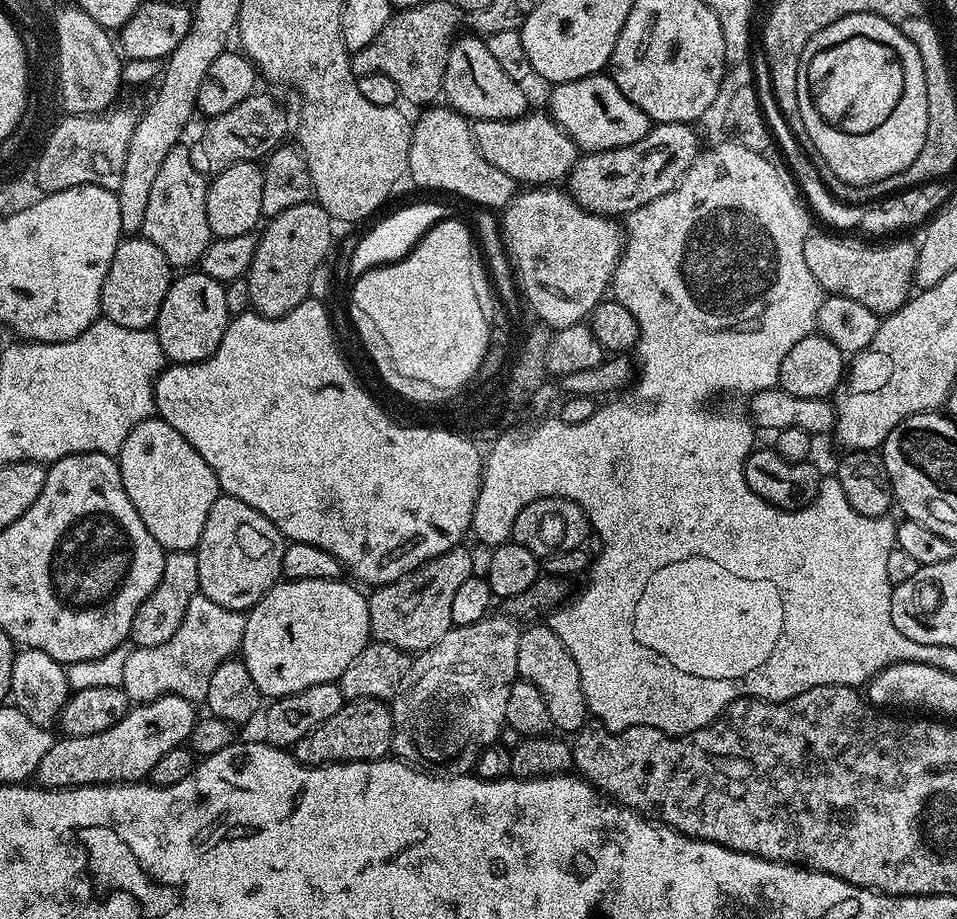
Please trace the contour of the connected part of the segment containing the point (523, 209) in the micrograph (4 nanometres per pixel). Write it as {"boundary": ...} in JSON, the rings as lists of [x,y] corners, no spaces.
{"boundary":[[[532,186],[517,191],[515,198],[502,212],[502,235],[514,265],[519,291],[536,311],[535,319],[553,330],[587,321],[596,305],[605,299],[626,243],[625,229],[621,225],[619,228],[615,219],[588,212],[578,206],[567,191],[560,189],[559,192],[558,189],[556,186]]]}

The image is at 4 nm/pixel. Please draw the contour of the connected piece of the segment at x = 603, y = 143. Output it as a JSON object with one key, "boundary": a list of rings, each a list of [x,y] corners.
{"boundary":[[[597,74],[578,78],[574,82],[562,82],[551,89],[552,97],[548,104],[550,115],[556,125],[574,141],[577,149],[585,153],[601,152],[618,146],[630,146],[638,138],[646,138],[650,127],[648,115],[612,81],[611,75]]]}

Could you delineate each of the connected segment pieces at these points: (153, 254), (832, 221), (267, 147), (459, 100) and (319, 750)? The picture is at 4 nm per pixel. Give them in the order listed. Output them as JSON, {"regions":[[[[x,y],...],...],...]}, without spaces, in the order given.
{"regions":[[[[132,234],[121,239],[114,250],[114,258],[110,262],[110,270],[106,270],[106,278],[102,282],[100,295],[100,316],[114,322],[126,330],[148,330],[155,325],[158,310],[162,310],[162,298],[166,298],[166,290],[170,290],[174,279],[172,263],[147,240],[143,234]]],[[[756,50],[751,53],[750,65],[751,64],[753,76],[751,79],[754,81],[754,87],[758,94],[758,102],[762,106],[768,127],[772,129],[775,143],[778,145],[778,148],[780,144],[781,150],[784,151],[785,158],[788,159],[788,161],[786,161],[787,167],[790,169],[792,175],[796,177],[797,185],[802,193],[803,199],[806,201],[807,207],[811,209],[815,215],[817,212],[817,214],[829,224],[825,224],[829,229],[856,230],[856,220],[864,220],[865,205],[860,202],[857,204],[843,204],[843,202],[831,192],[833,189],[820,181],[819,176],[816,175],[814,166],[810,162],[810,158],[806,158],[806,154],[798,146],[798,142],[794,138],[794,134],[790,130],[790,126],[786,122],[786,118],[774,98],[774,86],[770,82],[770,66],[768,65],[768,59],[763,50]]],[[[263,90],[246,97],[238,106],[226,110],[226,114],[218,114],[207,121],[204,133],[190,144],[192,165],[205,178],[217,176],[222,170],[247,160],[263,161],[268,153],[281,147],[284,135],[288,132],[288,116],[276,105],[272,96]]],[[[476,34],[464,35],[457,35],[456,39],[453,40],[452,45],[450,45],[450,54],[446,58],[442,96],[447,107],[460,112],[472,122],[478,120],[516,120],[519,116],[525,115],[529,111],[528,96],[520,89],[523,87],[510,78],[510,74],[506,74],[498,67],[498,61],[490,55],[487,39]]],[[[358,698],[344,703],[342,710],[331,718],[326,718],[322,726],[314,726],[306,738],[298,738],[294,745],[294,755],[298,762],[317,768],[323,764],[349,764],[382,760],[392,752],[392,709],[383,700]]]]}

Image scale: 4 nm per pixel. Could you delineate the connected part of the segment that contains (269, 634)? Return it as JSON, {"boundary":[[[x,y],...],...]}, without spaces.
{"boundary":[[[289,580],[277,582],[247,613],[244,631],[242,659],[254,686],[258,686],[261,697],[275,698],[298,694],[310,686],[322,682],[339,681],[340,675],[362,654],[370,642],[370,614],[368,596],[360,593],[355,583],[339,580]]]}

